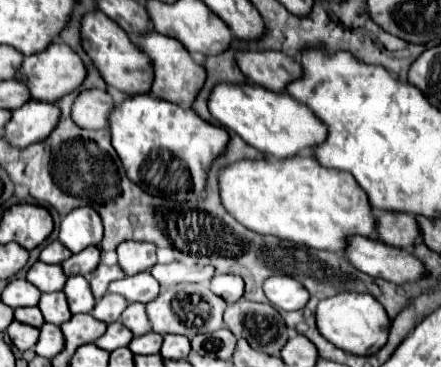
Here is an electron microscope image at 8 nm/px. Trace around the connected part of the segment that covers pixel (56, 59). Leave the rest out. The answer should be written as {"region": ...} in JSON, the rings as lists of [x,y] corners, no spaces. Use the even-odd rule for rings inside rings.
{"region":[[[51,43],[45,51],[25,57],[21,67],[21,81],[29,87],[31,97],[49,103],[57,103],[57,99],[75,91],[85,81],[85,77],[87,77],[87,67],[83,59],[65,43]]]}

